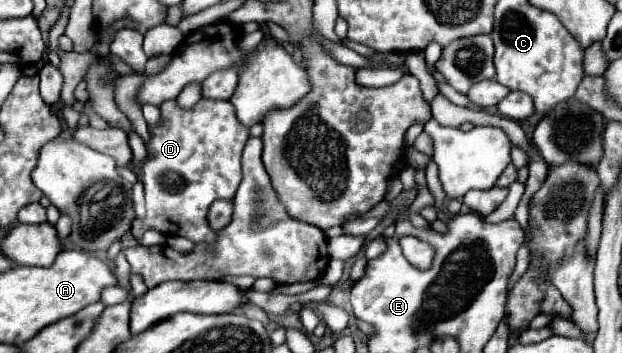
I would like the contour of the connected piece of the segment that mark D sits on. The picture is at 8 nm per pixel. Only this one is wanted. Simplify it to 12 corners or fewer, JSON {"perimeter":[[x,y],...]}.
{"perimeter":[[163,102],[139,226],[213,242],[209,206],[241,182],[231,102]]}

